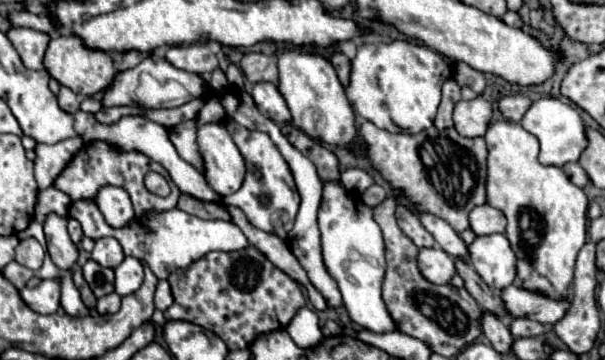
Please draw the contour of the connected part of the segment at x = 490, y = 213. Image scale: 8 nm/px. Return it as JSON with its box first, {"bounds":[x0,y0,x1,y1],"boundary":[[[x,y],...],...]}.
{"bounds":[471,205,507,235],"boundary":[[[483,205],[483,207],[475,207],[475,211],[471,211],[471,229],[475,231],[475,235],[493,235],[493,233],[505,233],[507,227],[507,219],[503,215],[503,211],[491,207],[491,205]]]}

